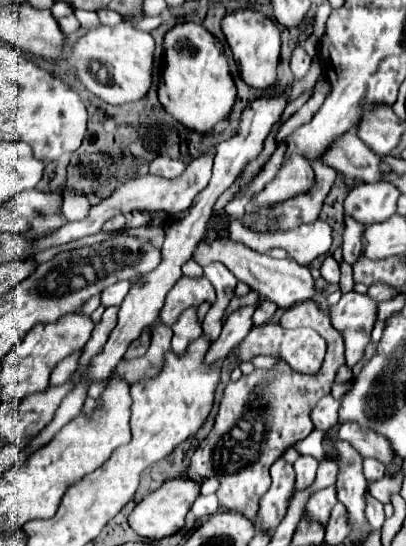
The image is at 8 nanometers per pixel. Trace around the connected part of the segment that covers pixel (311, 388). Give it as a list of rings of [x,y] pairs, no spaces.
[[[297,302],[287,308],[279,318],[283,328],[309,326],[327,342],[327,354],[321,370],[317,374],[295,372],[287,362],[279,360],[271,370],[255,370],[249,376],[241,376],[237,382],[229,382],[223,390],[215,424],[209,436],[199,444],[191,458],[189,474],[215,476],[221,486],[217,490],[219,504],[229,512],[239,512],[253,520],[257,512],[257,502],[271,484],[269,468],[283,456],[289,446],[295,446],[311,430],[311,410],[321,396],[331,392],[337,370],[345,364],[343,358],[343,336],[331,326],[329,318],[319,312],[313,302]]]

